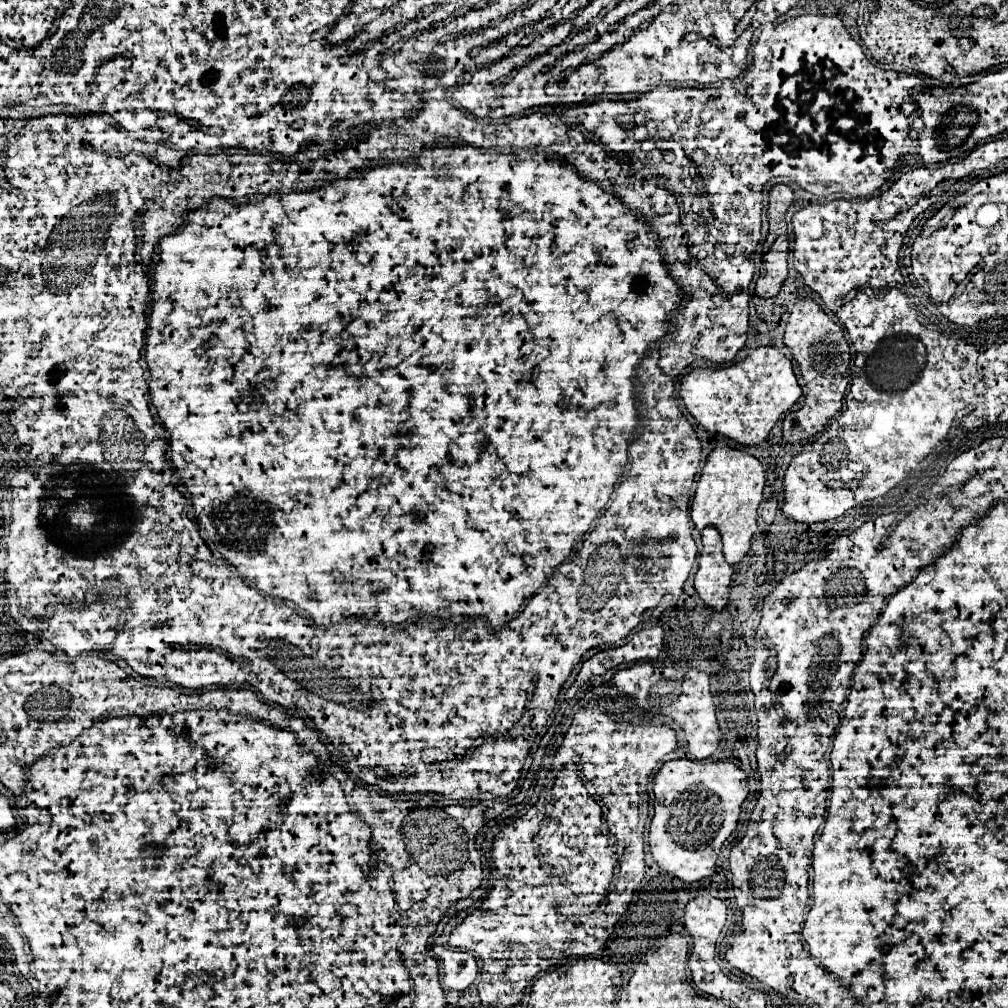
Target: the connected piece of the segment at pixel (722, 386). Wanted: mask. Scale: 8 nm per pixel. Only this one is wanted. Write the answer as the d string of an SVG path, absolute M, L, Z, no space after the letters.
M759 346L755 348L745 360L723 366L723 368L693 368L689 374L681 378L681 388L679 394L683 398L685 408L689 414L711 434L721 434L727 436L741 446L753 446L759 444L767 438L775 422L783 412L787 412L799 398L801 398L801 386L797 384L797 376L793 372L791 360L777 348L777 346Z

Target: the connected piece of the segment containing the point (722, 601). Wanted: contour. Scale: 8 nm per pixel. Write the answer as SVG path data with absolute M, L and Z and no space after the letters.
M713 526L703 528L701 540L703 550L699 556L699 570L695 574L695 590L707 606L721 610L729 600L733 566L725 562L721 552L721 536L713 530Z

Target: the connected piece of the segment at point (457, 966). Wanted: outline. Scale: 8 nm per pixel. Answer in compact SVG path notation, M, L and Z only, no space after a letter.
M433 946L435 956L443 966L443 984L451 990L467 990L477 978L477 960L469 952L447 950L443 946Z

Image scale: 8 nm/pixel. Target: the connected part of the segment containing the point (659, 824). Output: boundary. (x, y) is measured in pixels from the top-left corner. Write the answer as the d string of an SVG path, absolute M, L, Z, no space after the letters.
M687 758L669 760L661 766L661 770L653 780L653 794L655 794L653 802L655 816L651 820L649 846L655 862L665 872L677 876L683 882L697 882L709 878L715 872L719 848L735 830L741 814L741 804L749 794L747 774L733 762L709 762L709 760L687 760Z

